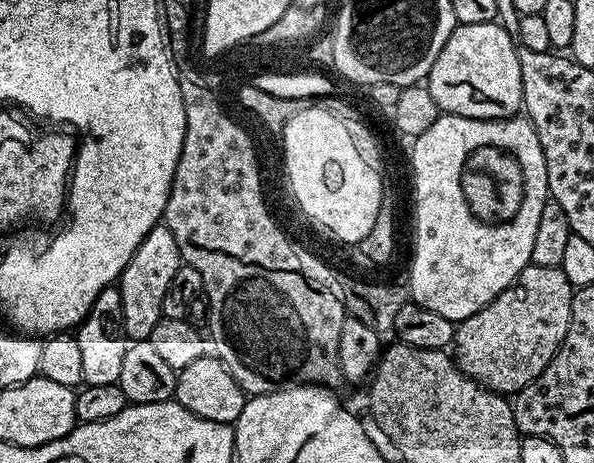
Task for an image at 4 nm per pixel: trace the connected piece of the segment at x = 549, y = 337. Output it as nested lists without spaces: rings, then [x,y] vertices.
[[[527,264],[524,271],[514,279],[514,283],[507,286],[499,296],[492,298],[488,306],[476,310],[476,314],[455,327],[452,356],[459,370],[491,392],[517,394],[527,388],[552,362],[564,342],[564,334],[568,334],[574,293],[575,289],[561,268]]]

